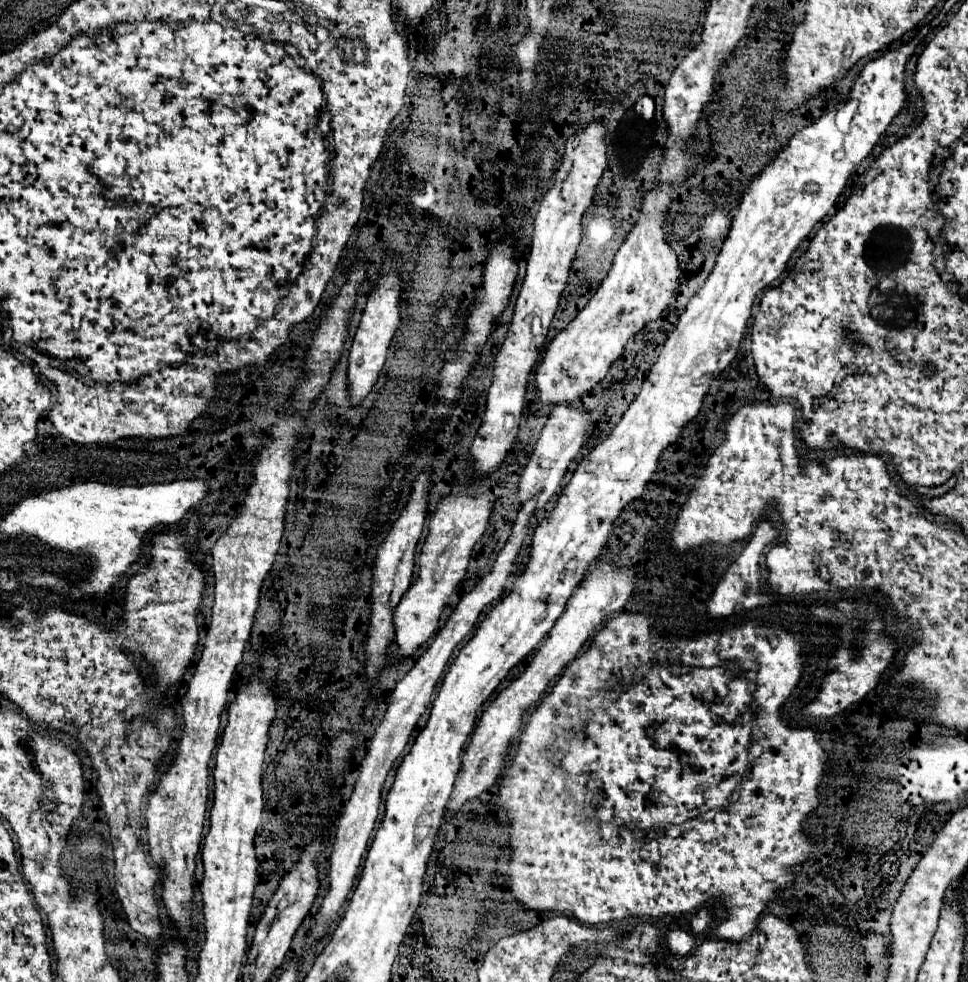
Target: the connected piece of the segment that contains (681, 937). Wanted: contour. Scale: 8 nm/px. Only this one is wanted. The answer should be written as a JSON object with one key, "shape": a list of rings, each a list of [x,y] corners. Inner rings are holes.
{"shape":[[[676,926],[676,928],[670,928],[670,930],[668,930],[666,946],[668,946],[670,954],[686,956],[686,954],[694,948],[696,938],[698,938],[698,936],[694,936],[694,934],[690,934],[688,930],[682,930],[680,926]]]}

